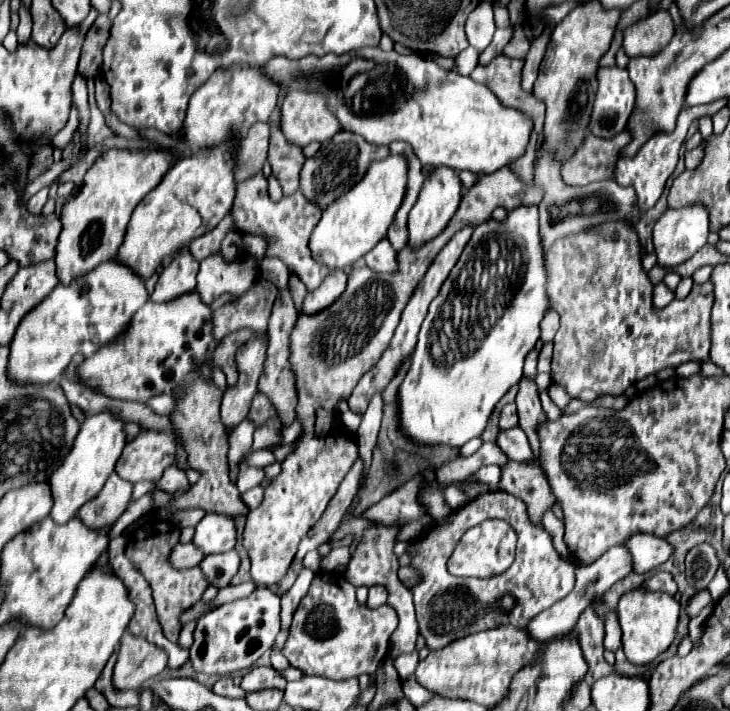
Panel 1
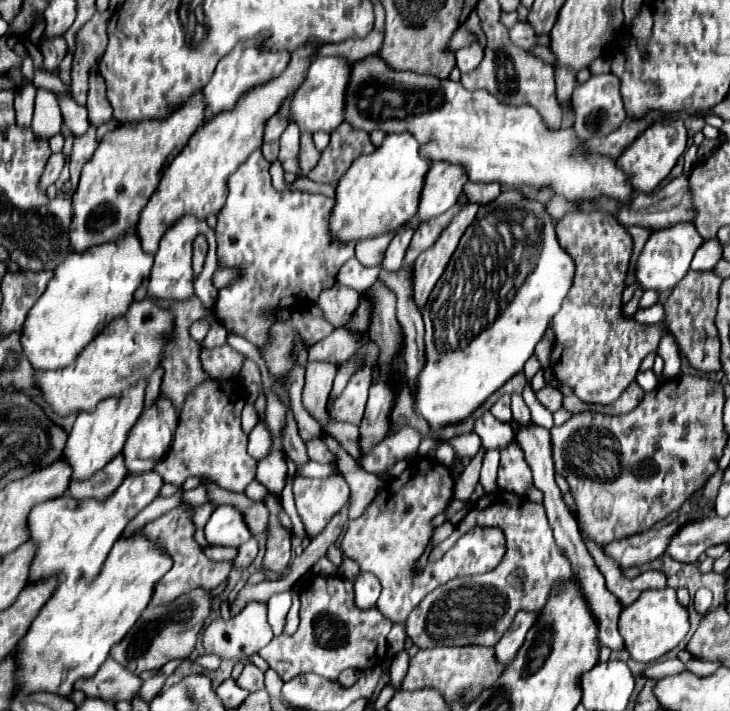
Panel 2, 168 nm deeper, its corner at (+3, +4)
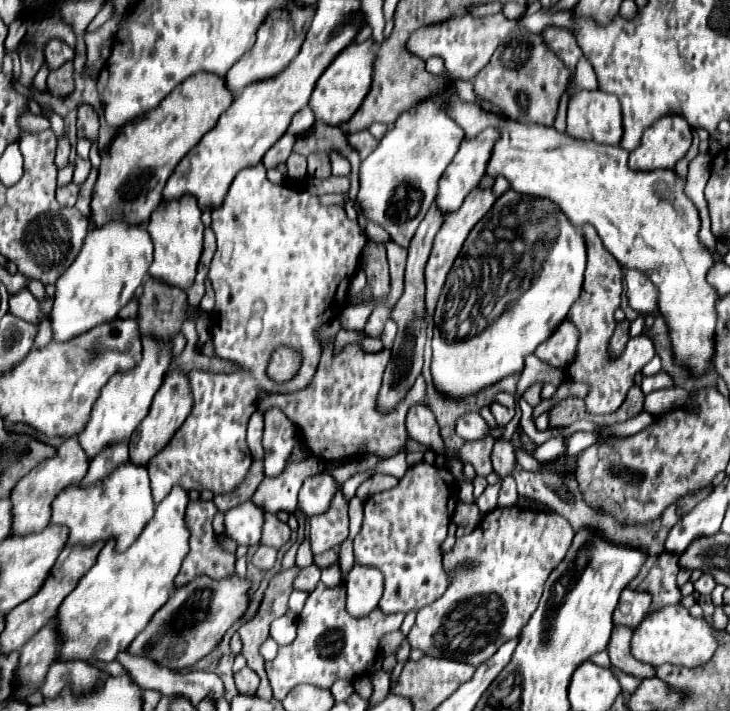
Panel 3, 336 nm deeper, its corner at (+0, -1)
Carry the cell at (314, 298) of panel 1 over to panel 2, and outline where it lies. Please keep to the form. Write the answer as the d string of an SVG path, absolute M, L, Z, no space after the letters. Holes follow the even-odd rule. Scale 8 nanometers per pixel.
M336 282L334 286L320 292L316 304L324 312L324 318L334 328L340 328L358 306L358 292Z

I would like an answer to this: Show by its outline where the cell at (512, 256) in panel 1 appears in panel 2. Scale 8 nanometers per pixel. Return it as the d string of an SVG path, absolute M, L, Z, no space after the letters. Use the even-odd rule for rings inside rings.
M506 188L494 202L478 210L474 224L464 232L422 310L426 324L426 362L418 374L414 404L416 412L430 424L436 442L440 442L440 430L466 420L488 396L524 368L552 316L560 310L560 304L572 286L572 276L574 260L560 248L552 218L542 202L528 200L518 190Z

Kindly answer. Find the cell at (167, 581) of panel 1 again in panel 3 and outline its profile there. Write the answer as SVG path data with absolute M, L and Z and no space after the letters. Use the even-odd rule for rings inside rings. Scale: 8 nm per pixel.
M203 499L189 501L185 521L187 521L187 527L191 531L191 551L189 551L187 559L183 561L183 567L175 579L177 587L193 581L197 575L203 575L203 573L213 577L213 579L223 579L235 571L235 555L229 551L223 551L223 547L221 547L221 543L219 543L219 539L211 527L215 513L217 513L217 507L213 501L203 501Z

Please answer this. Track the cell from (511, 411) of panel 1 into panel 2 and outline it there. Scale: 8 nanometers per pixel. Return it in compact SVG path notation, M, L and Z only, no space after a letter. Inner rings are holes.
M504 394L492 408L490 412L494 414L494 418L498 418L500 422L510 422L512 420L512 410L510 410L510 396Z

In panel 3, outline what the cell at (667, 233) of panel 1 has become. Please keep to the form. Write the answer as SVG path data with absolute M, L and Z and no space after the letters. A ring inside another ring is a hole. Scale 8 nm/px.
M627 269L624 274L625 295L631 309L641 315L657 311L658 291L651 280L636 269Z

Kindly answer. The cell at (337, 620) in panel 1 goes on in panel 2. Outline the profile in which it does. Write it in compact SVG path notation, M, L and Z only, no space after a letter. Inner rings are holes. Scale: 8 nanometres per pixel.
M312 576L300 590L298 630L292 636L276 636L258 654L270 664L272 670L280 674L284 682L304 672L314 672L318 676L326 676L328 680L336 680L346 668L365 670L382 664L386 658L386 636L390 628L392 622L384 618L378 608L360 610L354 604L352 582L340 576Z

